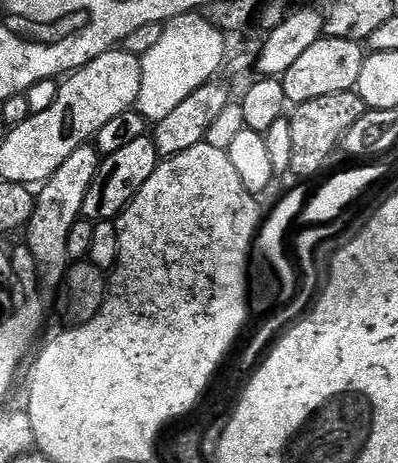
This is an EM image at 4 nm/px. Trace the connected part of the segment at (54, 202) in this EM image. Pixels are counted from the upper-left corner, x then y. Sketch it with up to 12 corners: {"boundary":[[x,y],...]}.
{"boundary":[[76,147],[37,190],[24,245],[38,280],[59,288],[71,264],[68,231],[102,157]]}

